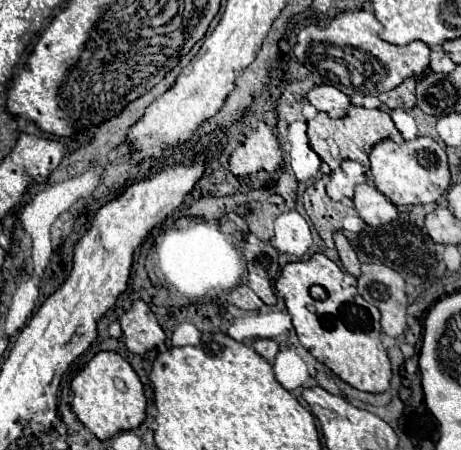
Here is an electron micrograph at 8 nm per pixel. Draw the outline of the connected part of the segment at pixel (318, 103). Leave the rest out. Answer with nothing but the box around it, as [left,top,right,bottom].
[306,85,350,119]

